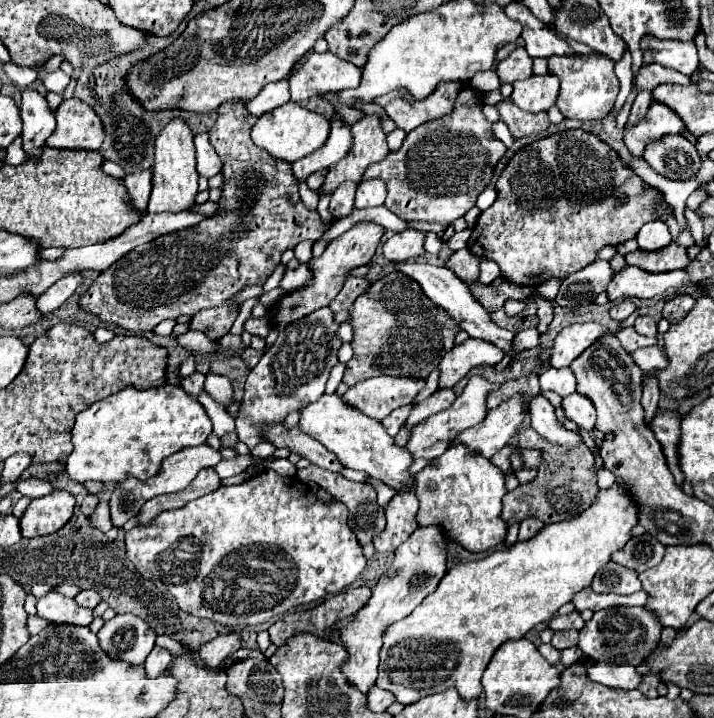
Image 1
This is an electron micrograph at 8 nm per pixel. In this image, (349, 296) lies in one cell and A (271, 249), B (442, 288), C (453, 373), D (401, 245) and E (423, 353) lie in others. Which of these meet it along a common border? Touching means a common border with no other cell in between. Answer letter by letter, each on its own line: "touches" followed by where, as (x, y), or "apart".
A: apart
B: apart
C: apart
D: apart
E: touches (358, 296)

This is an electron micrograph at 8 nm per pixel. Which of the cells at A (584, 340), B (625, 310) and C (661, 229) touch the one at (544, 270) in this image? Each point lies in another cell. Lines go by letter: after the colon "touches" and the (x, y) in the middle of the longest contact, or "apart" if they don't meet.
A: apart
B: apart
C: touches (645, 223)

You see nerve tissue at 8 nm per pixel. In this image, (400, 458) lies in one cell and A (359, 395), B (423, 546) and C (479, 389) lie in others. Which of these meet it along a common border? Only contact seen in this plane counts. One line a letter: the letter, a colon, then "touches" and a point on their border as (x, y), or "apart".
A: touches (360, 410)
B: apart
C: touches (409, 452)

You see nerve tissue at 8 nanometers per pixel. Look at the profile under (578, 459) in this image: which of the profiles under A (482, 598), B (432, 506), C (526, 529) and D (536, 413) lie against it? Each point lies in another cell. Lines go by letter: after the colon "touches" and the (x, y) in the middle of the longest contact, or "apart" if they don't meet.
A: touches (575, 515)
B: touches (501, 510)
C: touches (533, 518)
D: touches (553, 443)

